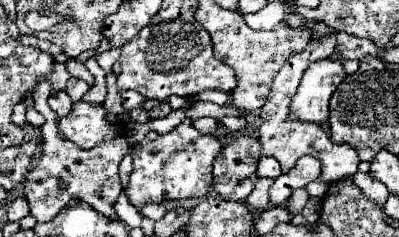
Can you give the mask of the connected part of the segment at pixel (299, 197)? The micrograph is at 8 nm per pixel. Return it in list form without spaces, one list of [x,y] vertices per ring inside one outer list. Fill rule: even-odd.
[[[296,189],[296,191],[290,195],[288,203],[286,203],[288,213],[290,213],[290,215],[300,213],[300,211],[302,211],[302,207],[306,205],[306,201],[308,201],[308,199],[310,199],[310,195],[306,193],[306,189]]]

